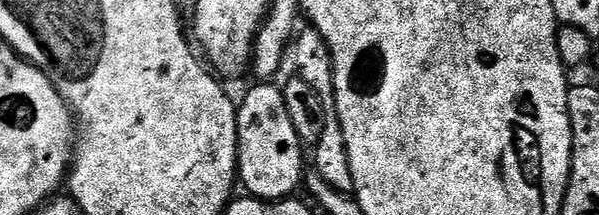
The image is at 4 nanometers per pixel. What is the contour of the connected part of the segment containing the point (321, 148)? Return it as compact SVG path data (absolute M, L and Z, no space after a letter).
M313 28L306 29L300 29L296 33L293 45L289 50L289 58L290 61L291 58L295 61L294 73L301 80L305 80L305 84L309 84L309 88L313 88L313 92L317 92L317 96L321 96L321 104L325 104L325 132L321 132L321 140L317 140L317 144L313 147L313 154L315 154L313 170L314 173L321 176L321 180L325 180L325 184L331 184L337 192L351 194L355 185L353 184L353 172L349 168L349 152L345 144L345 132L341 128L335 107L333 60L322 36Z

